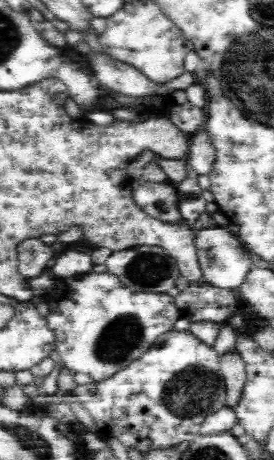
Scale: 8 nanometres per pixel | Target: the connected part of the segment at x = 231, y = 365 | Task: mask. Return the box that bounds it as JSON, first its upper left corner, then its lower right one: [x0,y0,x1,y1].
[221,351,247,409]

